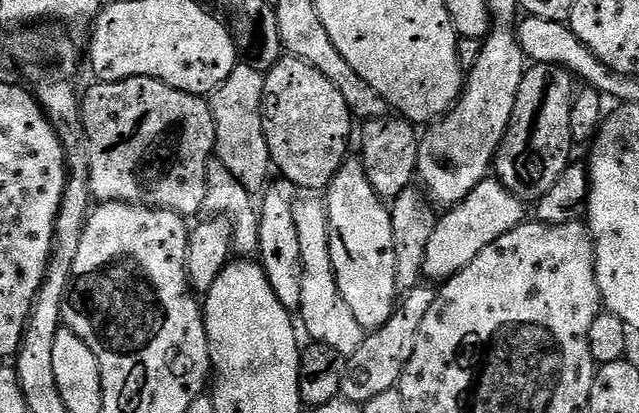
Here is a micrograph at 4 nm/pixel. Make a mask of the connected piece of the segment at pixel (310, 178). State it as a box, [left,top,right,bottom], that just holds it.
[260,57,354,193]

